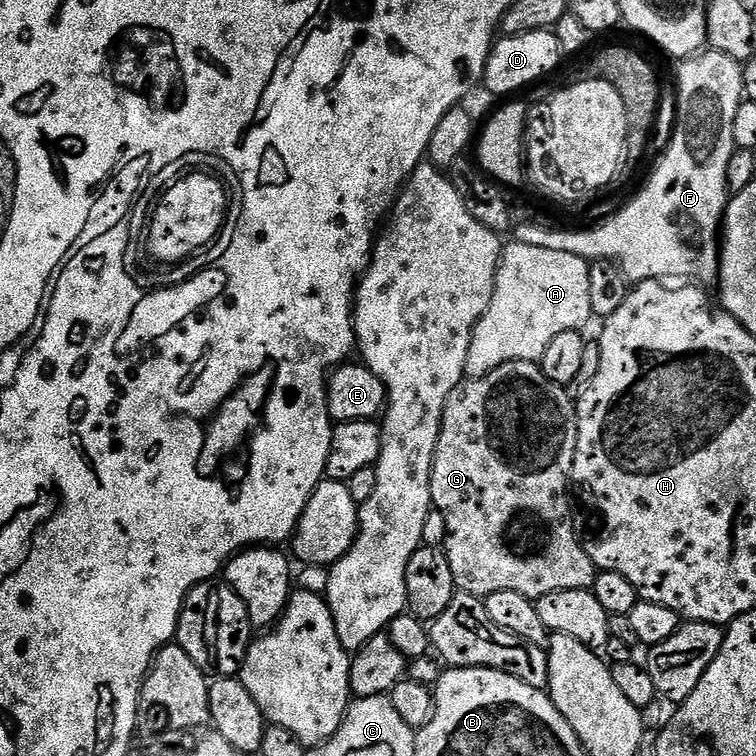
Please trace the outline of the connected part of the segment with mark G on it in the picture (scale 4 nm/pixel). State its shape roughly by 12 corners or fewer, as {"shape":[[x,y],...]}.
{"shape":[[536,362],[446,398],[430,494],[459,591],[591,589],[578,442]]}

